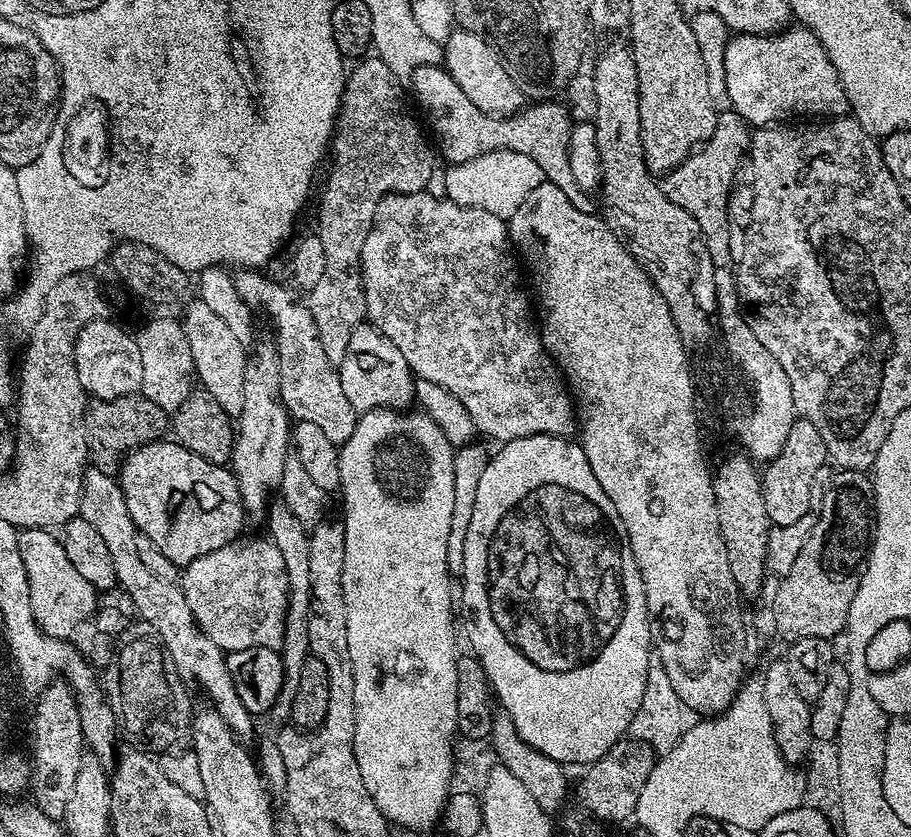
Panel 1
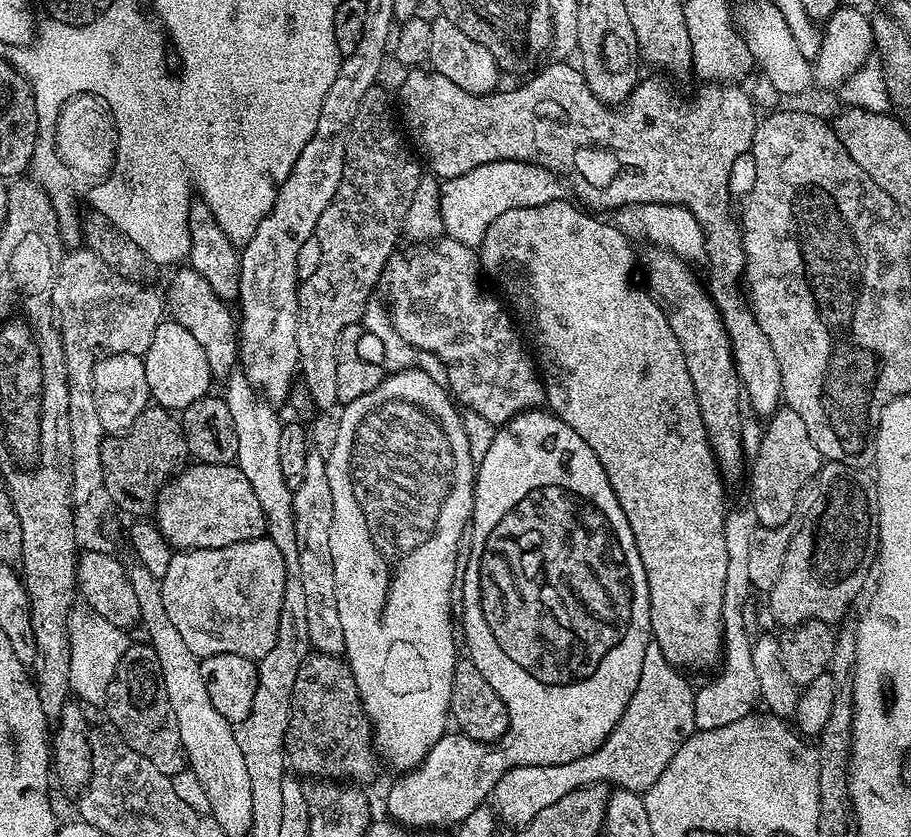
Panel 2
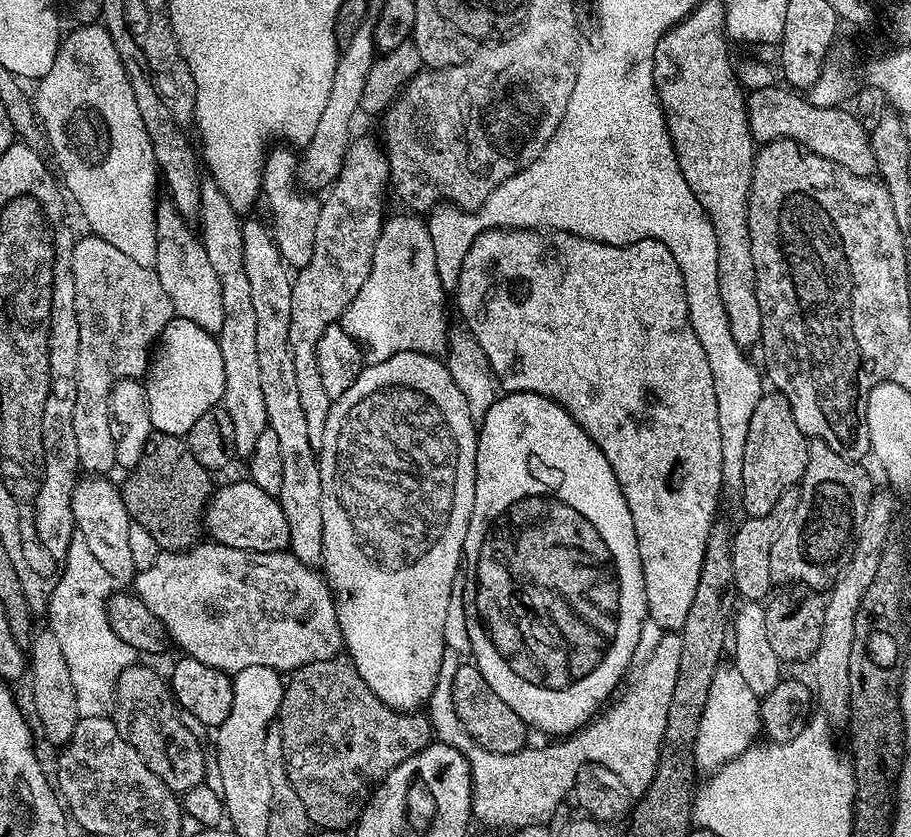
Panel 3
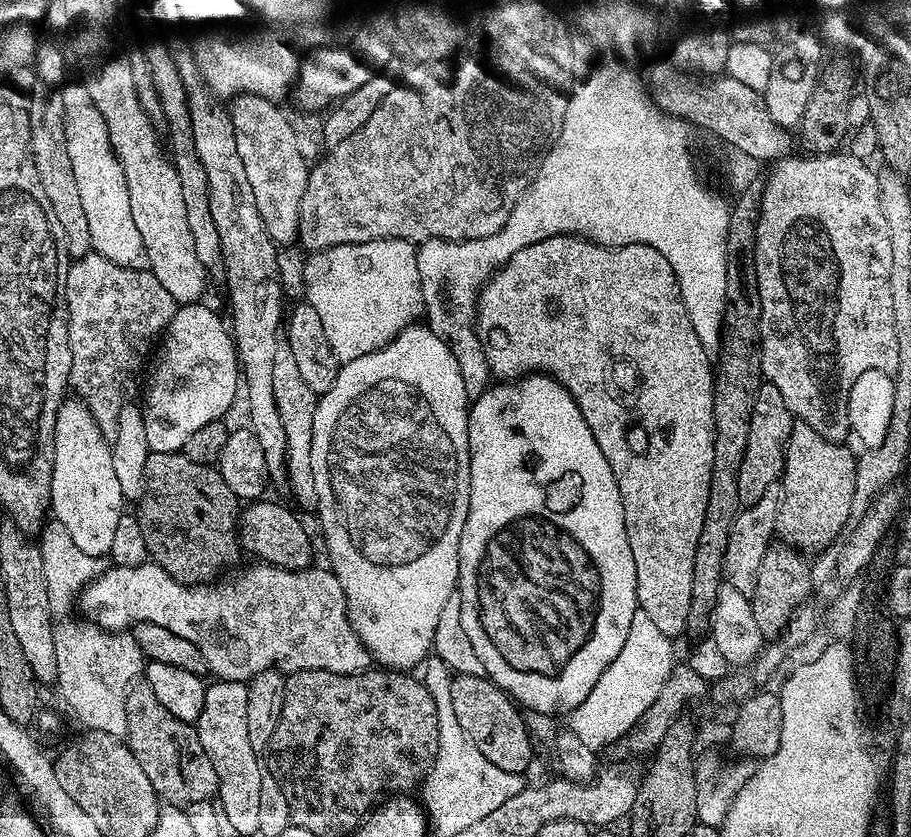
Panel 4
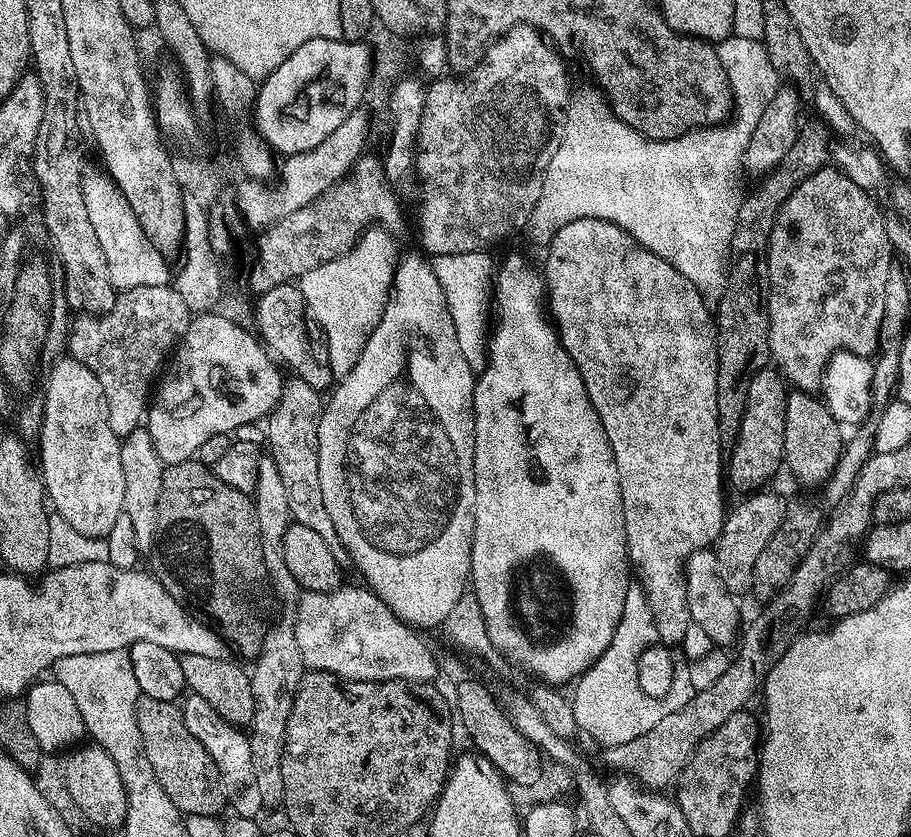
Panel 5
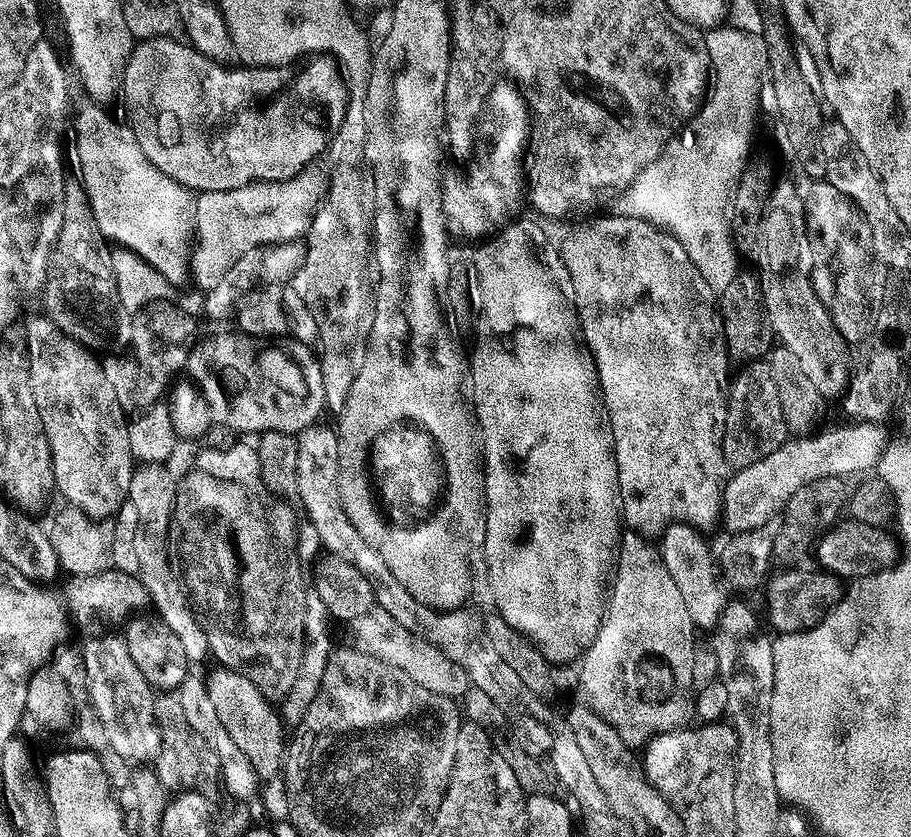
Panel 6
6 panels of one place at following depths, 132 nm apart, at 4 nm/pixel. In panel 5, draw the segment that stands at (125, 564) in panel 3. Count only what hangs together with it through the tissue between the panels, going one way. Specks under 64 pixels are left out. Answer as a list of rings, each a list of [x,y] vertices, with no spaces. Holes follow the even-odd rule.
[[[71,358],[57,359],[55,363],[47,369],[46,381],[47,380],[48,385],[45,383],[42,388],[42,395],[44,397],[44,421],[38,433],[38,441],[40,440],[40,460],[38,456],[38,468],[42,473],[47,499],[54,509],[55,515],[66,518],[66,522],[70,522],[70,526],[74,526],[74,530],[79,530],[79,532],[87,536],[107,538],[110,534],[110,530],[114,530],[114,522],[118,522],[118,518],[124,515],[126,478],[122,478],[122,458],[120,457],[122,440],[121,437],[114,434],[114,430],[110,430],[109,410],[106,408],[105,391],[102,390],[102,384],[98,381],[97,376],[94,375],[82,361],[73,360]]]

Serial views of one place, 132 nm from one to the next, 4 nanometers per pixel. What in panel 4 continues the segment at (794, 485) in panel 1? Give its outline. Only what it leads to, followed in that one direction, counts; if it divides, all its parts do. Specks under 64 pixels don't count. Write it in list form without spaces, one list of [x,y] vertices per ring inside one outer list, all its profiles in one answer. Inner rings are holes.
[[[767,382],[761,383],[758,398],[754,398],[754,414],[750,418],[750,438],[746,442],[742,470],[738,470],[738,498],[741,505],[758,502],[758,498],[762,498],[770,486],[781,483],[793,423],[794,417],[782,399],[782,390]]]

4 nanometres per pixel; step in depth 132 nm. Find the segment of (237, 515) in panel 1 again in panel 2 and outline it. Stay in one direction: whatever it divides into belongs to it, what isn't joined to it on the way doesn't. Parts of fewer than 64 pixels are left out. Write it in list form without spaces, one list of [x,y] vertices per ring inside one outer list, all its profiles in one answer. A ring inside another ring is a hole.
[[[189,463],[160,489],[154,505],[154,523],[166,538],[166,542],[176,550],[234,546],[238,542],[261,539],[268,530],[262,506],[250,487],[250,482],[246,482],[246,474],[242,474],[242,470],[236,467],[235,463]]]

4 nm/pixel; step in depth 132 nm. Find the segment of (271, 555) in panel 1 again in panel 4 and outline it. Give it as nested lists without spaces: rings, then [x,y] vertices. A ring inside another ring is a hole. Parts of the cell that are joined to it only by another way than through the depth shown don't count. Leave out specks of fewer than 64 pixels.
[[[151,562],[139,564],[138,566],[130,566],[129,568],[112,566],[109,567],[107,572],[101,574],[97,580],[93,580],[87,588],[83,589],[82,604],[84,600],[89,614],[93,616],[89,617],[99,627],[109,632],[124,632],[125,630],[135,628],[137,624],[141,624],[142,622],[154,622],[154,626],[166,626],[166,630],[174,630],[174,634],[178,634],[182,638],[190,638],[190,642],[194,642],[194,646],[198,646],[198,650],[202,650],[202,658],[206,658],[206,662],[208,663],[208,672],[211,675],[214,674],[213,677],[222,680],[247,682],[255,678],[258,674],[271,672],[273,669],[279,670],[284,674],[301,672],[302,670],[330,670],[334,674],[358,674],[359,672],[369,671],[374,664],[372,653],[368,651],[368,647],[360,640],[360,636],[352,625],[352,619],[348,616],[348,602],[346,594],[342,590],[342,582],[338,582],[338,578],[327,567],[316,567],[309,566],[302,570],[286,570],[285,568],[276,568],[272,564],[252,562],[249,568],[237,567],[235,569],[237,572],[233,576],[225,575],[215,582],[193,586],[178,582],[170,574],[166,574],[166,570],[162,570],[157,564]]]

